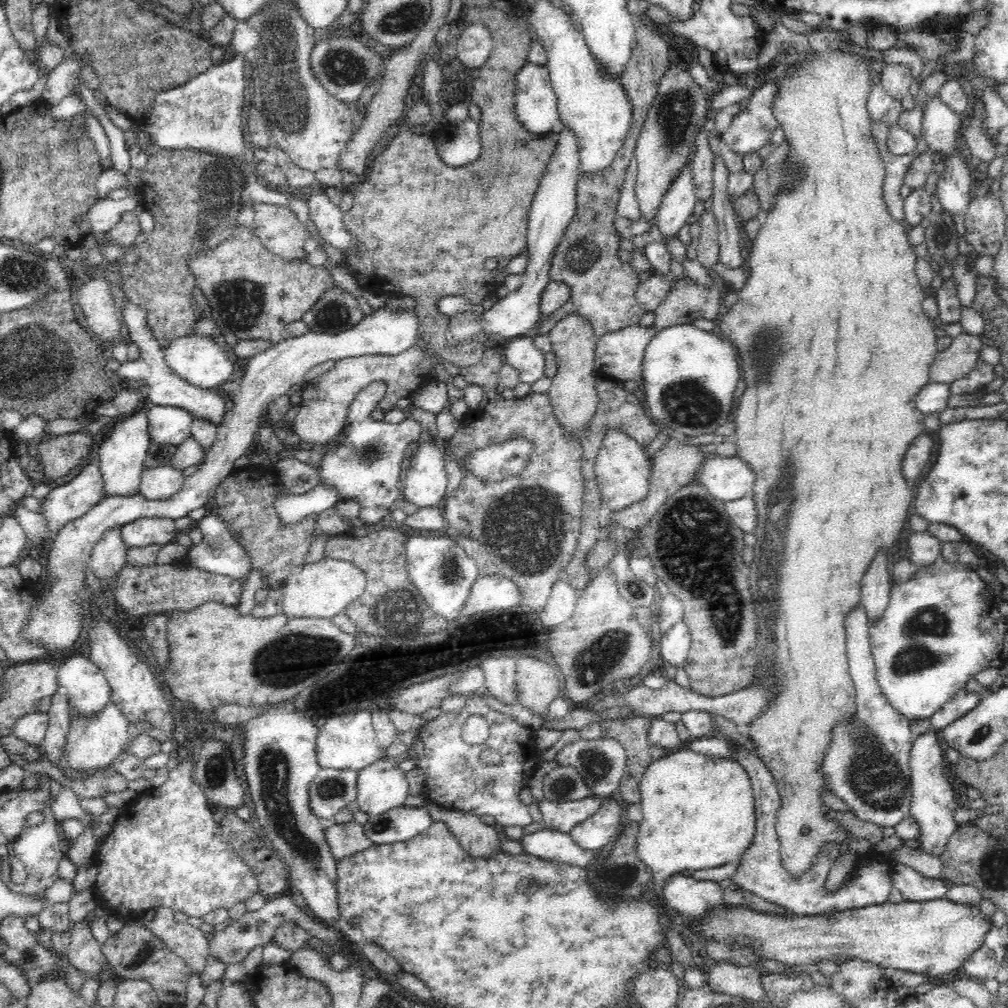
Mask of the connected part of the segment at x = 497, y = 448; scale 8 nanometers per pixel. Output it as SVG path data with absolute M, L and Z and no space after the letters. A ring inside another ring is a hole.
M514 438L502 444L474 450L474 454L463 458L467 472L483 482L489 479L508 478L517 475L526 466L535 446L526 438Z

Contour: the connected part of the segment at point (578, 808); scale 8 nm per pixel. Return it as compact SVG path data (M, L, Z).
M591 795L573 802L549 802L544 799L537 804L546 828L569 833L578 824L596 814L602 806L602 801Z

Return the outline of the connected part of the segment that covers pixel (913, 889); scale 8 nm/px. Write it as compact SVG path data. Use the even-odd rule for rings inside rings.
M896 864L891 874L891 882L897 888L904 901L924 902L944 898L948 886L944 879L926 878L905 864Z

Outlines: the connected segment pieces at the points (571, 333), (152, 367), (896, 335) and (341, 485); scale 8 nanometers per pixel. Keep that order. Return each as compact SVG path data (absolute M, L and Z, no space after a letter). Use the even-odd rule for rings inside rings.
M578 314L566 315L552 328L549 336L558 367L556 376L552 378L552 386L548 390L553 413L559 422L563 422L563 426L567 426L568 431L572 431L572 435L580 438L582 442L581 431L588 426L589 419L596 412L598 402L595 380L595 352L598 339L594 335L592 325Z
M125 298L122 312L124 312L123 324L126 324L124 331L128 331L133 343L140 348L140 358L132 363L122 363L116 372L118 376L128 380L128 382L138 382L140 380L146 382L146 385L149 386L148 398L154 405L188 409L194 418L206 419L218 426L223 421L228 408L229 399L227 396L216 392L215 389L191 386L182 378L176 377L176 374L173 374L166 365L164 353L160 349L158 341L154 339L152 331L148 329L146 311L140 306L134 305L134 303L130 304L130 300Z
M830 47L822 50L812 49L812 52L808 54L801 53L800 55L805 55L805 57L802 57L797 63L780 62L785 65L785 69L781 75L779 72L775 72L775 74L778 73L777 78L779 78L779 89L777 90L778 94L776 94L776 100L772 106L772 112L776 117L776 120L779 122L779 127L784 131L785 140L787 140L788 144L790 144L791 149L788 150L787 155L788 162L791 162L794 166L800 166L802 168L802 177L799 178L799 181L796 182L794 186L791 186L791 189L785 190L783 193L778 193L776 195L776 203L774 204L774 207L766 212L765 216L763 216L765 223L762 225L760 232L758 232L756 238L753 240L750 260L745 264L744 269L749 273L749 275L744 283L744 286L737 291L738 301L729 308L729 310L723 310L723 313L718 318L718 325L720 325L720 329L722 329L721 337L732 340L732 345L736 346L736 348L738 348L738 352L740 352L740 368L742 368L741 377L744 378L744 382L746 382L746 386L748 386L748 388L744 391L744 394L742 394L739 399L736 399L735 420L733 421L736 426L736 432L732 439L737 444L736 455L738 455L740 460L744 461L744 464L748 465L748 468L752 469L752 472L756 475L756 480L754 482L755 485L753 486L754 496L752 497L756 505L757 518L755 536L758 536L758 546L754 546L755 558L749 566L748 577L752 589L754 612L756 613L756 651L758 651L756 656L758 656L758 662L753 664L753 674L751 680L755 683L756 681L765 681L768 677L774 677L774 679L776 679L776 698L774 698L774 700L772 700L772 704L766 708L766 712L762 712L760 716L756 716L756 718L750 722L750 738L752 738L752 744L754 744L754 746L756 746L756 750L758 750L757 756L762 756L762 760L766 762L766 766L770 766L771 774L774 774L774 782L778 782L777 789L781 795L781 810L777 812L776 830L780 842L780 855L782 865L784 865L784 868L792 875L792 877L794 877L794 879L802 877L808 869L811 869L811 866L814 865L816 858L820 857L820 854L822 854L820 853L820 850L822 850L822 844L824 844L824 842L834 842L834 844L838 844L839 848L842 844L846 844L846 846L850 848L850 852L857 854L864 854L864 852L868 852L874 848L869 840L852 837L847 830L840 827L840 823L838 823L838 821L834 819L828 820L828 808L825 807L822 801L822 793L824 791L831 791L831 788L828 787L828 782L824 779L824 774L819 770L819 766L823 764L824 753L827 752L831 744L831 732L833 731L835 722L851 721L852 716L855 717L856 714L857 706L855 703L855 688L849 673L849 662L847 659L845 621L847 620L847 616L851 613L851 610L861 602L861 581L863 576L866 574L868 567L871 565L872 559L876 556L876 553L878 553L880 549L888 551L892 548L892 546L894 546L900 537L902 528L905 527L904 524L909 520L908 508L910 508L910 502L912 502L912 488L908 488L908 482L904 480L903 466L900 460L903 460L906 451L908 451L908 447L912 445L912 442L917 438L917 436L926 432L924 425L925 414L916 408L915 398L918 392L922 390L922 386L926 386L926 384L931 383L929 378L929 368L933 364L933 360L938 352L936 350L937 338L934 334L936 326L934 325L934 322L926 316L926 312L922 309L922 302L926 297L916 274L916 260L918 260L918 258L914 253L914 246L912 246L912 243L908 241L908 233L906 233L904 224L894 220L894 217L892 217L892 215L888 212L888 207L886 206L886 201L884 200L884 163L881 159L880 153L878 152L876 139L874 139L874 135L872 135L870 113L868 113L868 108L866 107L870 94L870 88L872 88L873 84L872 74L876 74L872 72L872 69L870 69L869 62L873 60L867 60L864 56L850 54L847 51L842 51L842 49L832 49Z
M377 381L364 387L349 406L347 421L345 426L349 426L346 436L340 440L334 438L326 444L328 452L320 460L319 466L319 484L324 486L333 486L336 489L337 497L340 501L355 500L359 502L359 513L355 518L356 530L367 530L390 523L390 512L397 507L397 503L402 499L400 490L398 490L398 480L400 480L401 462L409 453L409 444L420 439L422 427L420 423L411 418L404 418L404 422L389 423L376 421L372 417L372 412L380 404L387 394L387 386L384 382Z

